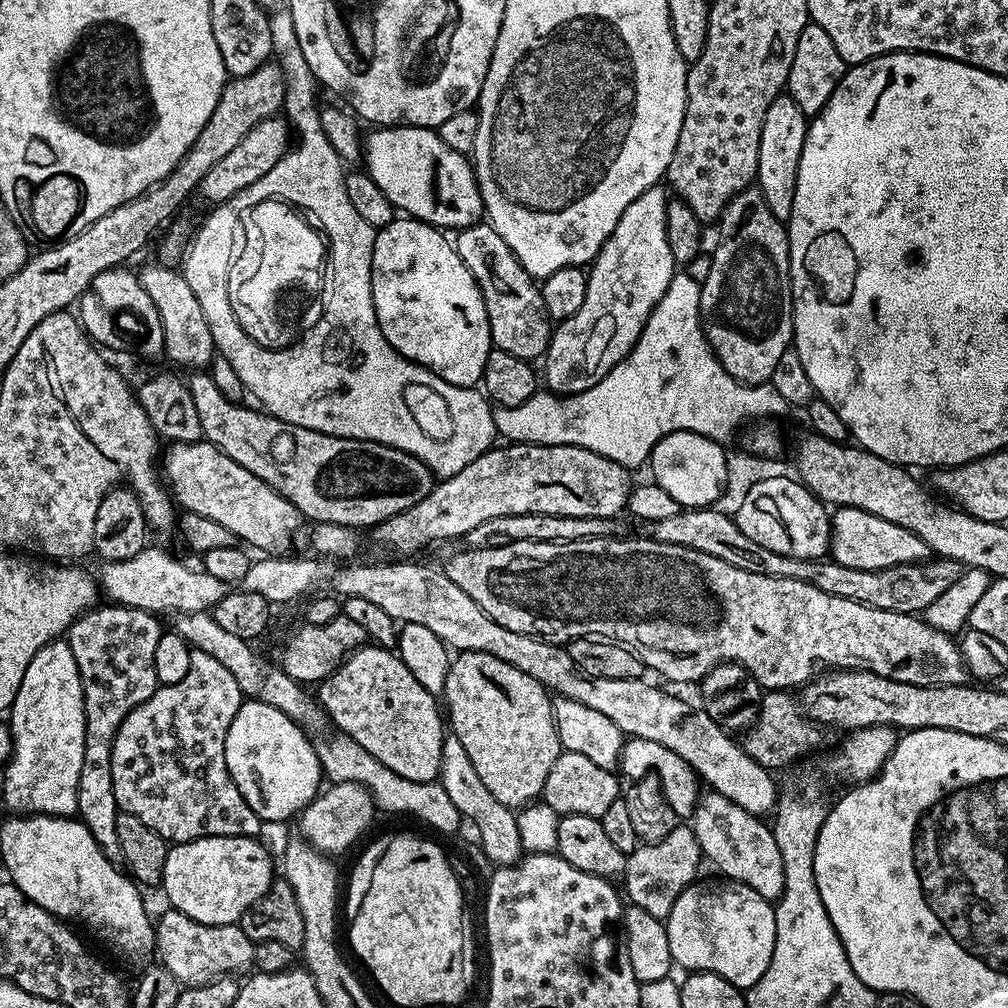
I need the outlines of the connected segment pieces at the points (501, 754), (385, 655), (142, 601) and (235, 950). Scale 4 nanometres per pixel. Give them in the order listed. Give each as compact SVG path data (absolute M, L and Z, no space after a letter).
M461 652L448 665L446 686L442 693L442 700L446 705L446 720L450 725L451 735L456 736L458 742L462 742L462 747L465 748L466 754L470 754L470 762L474 762L474 770L478 770L478 778L482 778L486 790L490 790L490 794L494 794L494 798L498 798L498 802L502 802L507 808L519 810L531 805L543 793L546 774L550 774L550 766L554 766L554 762L558 759L562 751L560 739L558 738L558 730L556 729L554 700L548 689L538 683L534 678L530 678L530 674L522 674L522 670L510 666L510 662L502 662L502 658L494 658L494 654Z
M365 646L357 652L351 652L336 671L320 681L318 691L318 701L327 719L333 720L343 735L362 746L378 762L384 763L402 778L412 779L414 782L430 783L439 777L442 742L446 735L441 705L437 697L431 696L422 686L422 682L418 682L418 678L414 678L414 674L406 670L395 651L379 646Z
M153 546L144 547L134 558L109 560L101 563L98 584L109 596L111 603L125 608L141 608L143 612L161 614L169 612L207 612L216 607L222 597L230 591L229 585L218 582L209 572L199 567L191 568L175 560L168 552Z
M167 910L155 921L156 951L160 956L159 963L182 986L197 988L203 984L211 984L222 976L232 976L236 972L247 973L253 967L252 959L256 945L234 924L203 924L194 922L186 914L175 910Z

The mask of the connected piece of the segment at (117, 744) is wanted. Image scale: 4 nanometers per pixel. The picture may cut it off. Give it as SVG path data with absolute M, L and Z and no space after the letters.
M193 648L190 674L177 684L157 687L156 693L146 698L142 706L126 714L118 730L112 751L112 769L114 798L120 811L134 814L138 822L146 822L150 830L172 844L185 844L207 836L259 837L261 818L250 810L226 766L226 734L230 734L230 722L234 722L234 714L238 714L245 699L238 682L234 682L234 674L230 674L218 658L210 658L210 654Z

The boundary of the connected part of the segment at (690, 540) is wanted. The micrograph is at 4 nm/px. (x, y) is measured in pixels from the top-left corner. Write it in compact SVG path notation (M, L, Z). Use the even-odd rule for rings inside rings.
M716 506L685 508L674 518L662 518L662 522L648 524L647 535L658 542L670 542L674 546L702 550L750 574L794 578L810 586L818 586L818 590L826 590L826 594L834 594L834 598L850 598L850 602L862 602L878 610L895 612L923 613L924 609L930 606L930 602L934 602L934 598L938 598L954 582L958 582L962 571L962 566L957 560L943 558L929 558L918 564L890 566L886 570L854 570L854 566L842 566L831 558L803 560L774 554L774 550L769 550L767 546L761 546L746 534L742 534L735 519L729 513L727 516L718 509L719 507Z

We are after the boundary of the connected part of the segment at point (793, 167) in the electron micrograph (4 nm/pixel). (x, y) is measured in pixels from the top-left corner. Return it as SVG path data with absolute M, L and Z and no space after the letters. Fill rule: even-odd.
M787 94L781 96L766 110L766 118L762 122L762 138L758 146L758 170L755 183L760 189L762 198L766 198L766 206L770 206L770 214L781 222L787 222L794 210L794 190L798 186L798 162L802 158L802 146L806 142L806 134L810 120Z

